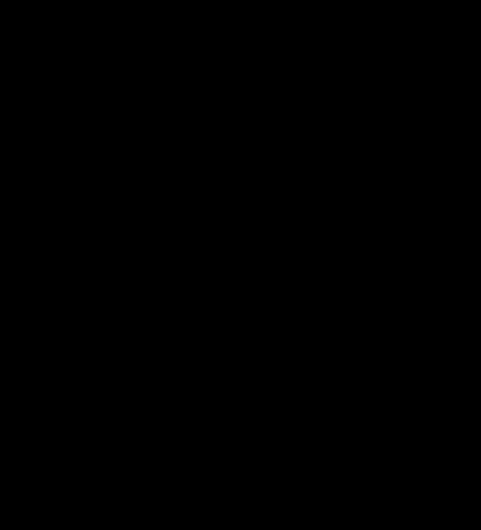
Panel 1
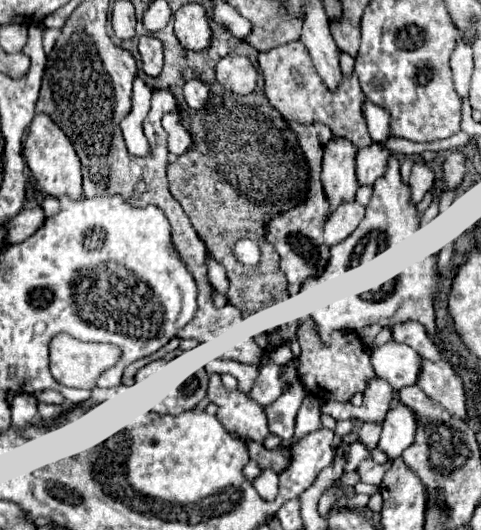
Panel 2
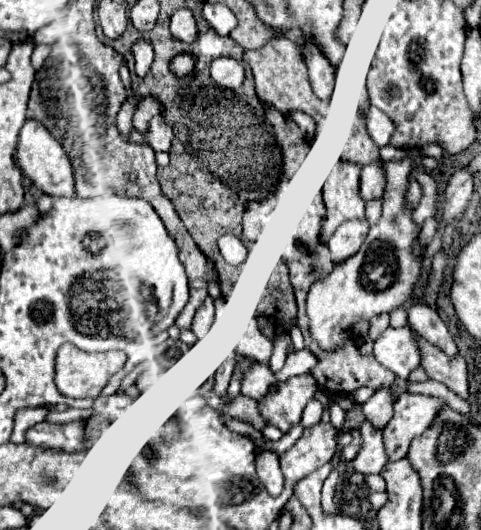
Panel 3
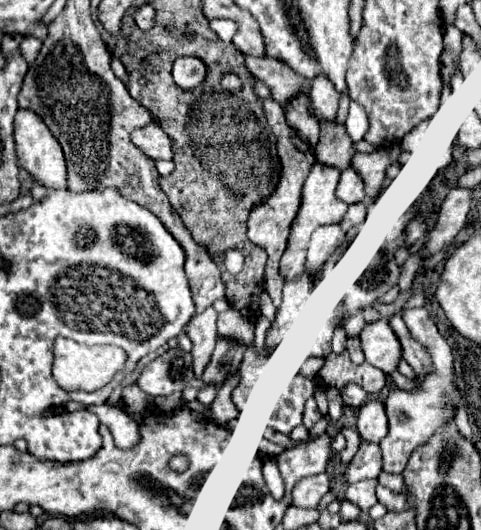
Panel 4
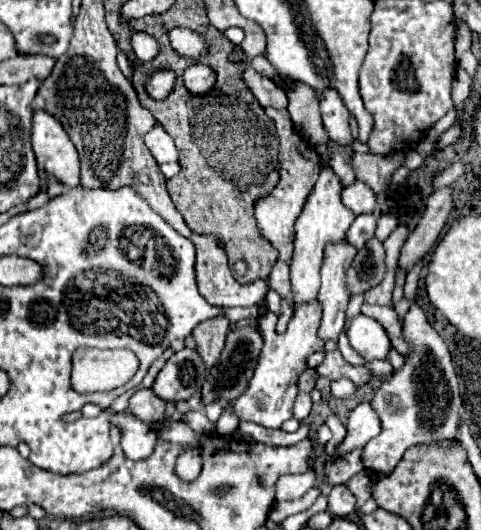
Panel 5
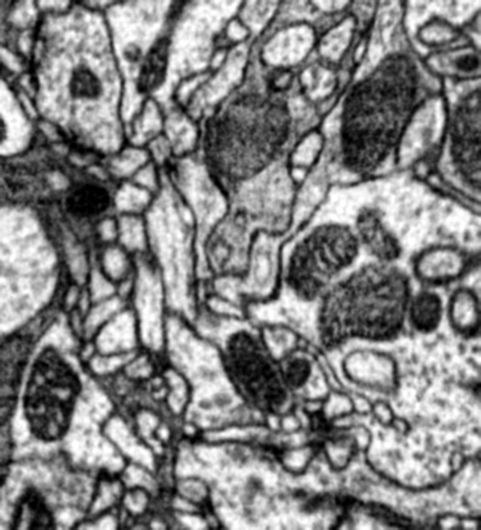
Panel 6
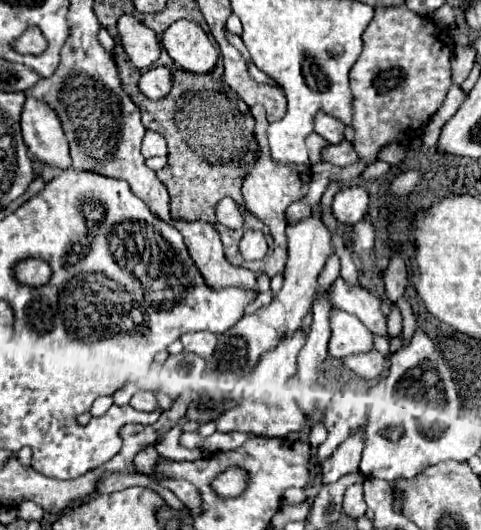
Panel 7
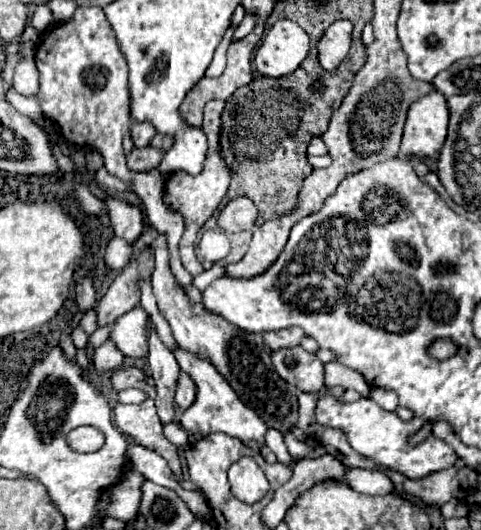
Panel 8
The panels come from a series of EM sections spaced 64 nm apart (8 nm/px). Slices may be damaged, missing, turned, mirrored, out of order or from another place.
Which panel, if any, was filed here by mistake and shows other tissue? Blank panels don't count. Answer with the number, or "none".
none

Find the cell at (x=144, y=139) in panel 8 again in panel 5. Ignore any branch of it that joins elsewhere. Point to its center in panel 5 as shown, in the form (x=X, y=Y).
(x=336, y=118)

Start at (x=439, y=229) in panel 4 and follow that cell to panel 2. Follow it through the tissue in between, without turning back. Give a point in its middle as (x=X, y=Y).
(x=455, y=163)

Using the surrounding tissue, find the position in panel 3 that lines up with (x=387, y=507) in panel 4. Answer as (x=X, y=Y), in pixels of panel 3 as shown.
(x=386, y=499)

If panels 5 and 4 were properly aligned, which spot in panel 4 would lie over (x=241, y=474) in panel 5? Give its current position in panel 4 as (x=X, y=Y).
(x=257, y=480)

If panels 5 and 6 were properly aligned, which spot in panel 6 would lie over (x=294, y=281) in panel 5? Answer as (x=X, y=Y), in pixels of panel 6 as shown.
(x=189, y=278)

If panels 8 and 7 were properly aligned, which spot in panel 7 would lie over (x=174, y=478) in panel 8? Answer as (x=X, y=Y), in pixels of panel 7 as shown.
(x=317, y=480)

